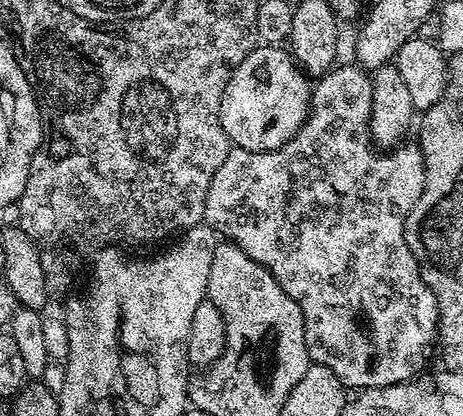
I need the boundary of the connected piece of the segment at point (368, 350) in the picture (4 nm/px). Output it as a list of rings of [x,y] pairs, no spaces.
[[[336,65],[314,84],[313,106],[307,120],[299,126],[298,133],[288,143],[272,151],[250,151],[232,146],[225,161],[221,161],[221,169],[217,169],[217,173],[213,173],[213,181],[209,181],[203,218],[206,226],[210,227],[216,236],[222,237],[228,243],[236,243],[246,255],[253,257],[253,261],[257,261],[271,273],[277,285],[281,285],[281,289],[285,289],[289,297],[299,302],[299,308],[303,310],[303,324],[307,330],[305,345],[311,362],[333,369],[333,373],[337,373],[339,380],[348,388],[366,389],[406,383],[420,370],[419,358],[427,347],[427,334],[430,331],[432,334],[436,330],[439,310],[437,301],[429,285],[425,285],[417,261],[405,241],[405,221],[413,205],[417,205],[417,197],[421,197],[421,189],[425,185],[423,154],[418,142],[415,141],[404,142],[390,153],[380,153],[376,150],[371,136],[367,133],[371,116],[371,75],[359,65],[352,66]]]

